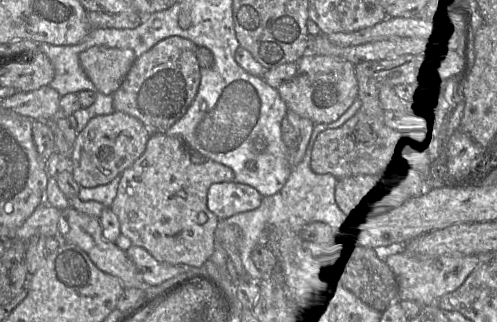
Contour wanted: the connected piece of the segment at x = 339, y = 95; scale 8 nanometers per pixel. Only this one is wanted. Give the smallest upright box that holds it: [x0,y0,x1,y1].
[277,54,357,123]

